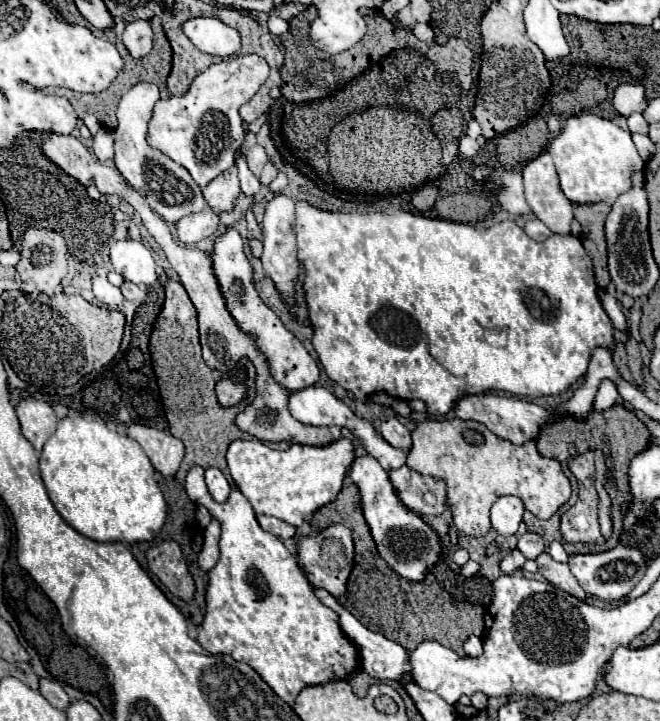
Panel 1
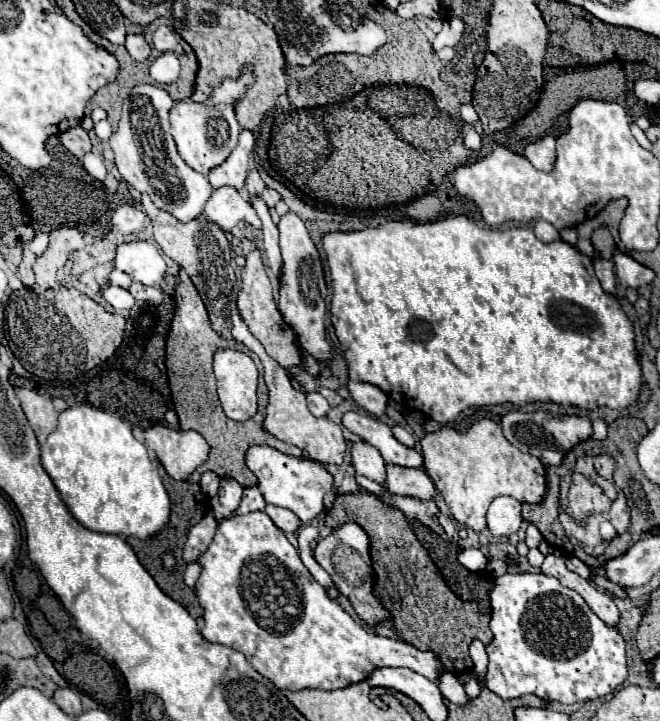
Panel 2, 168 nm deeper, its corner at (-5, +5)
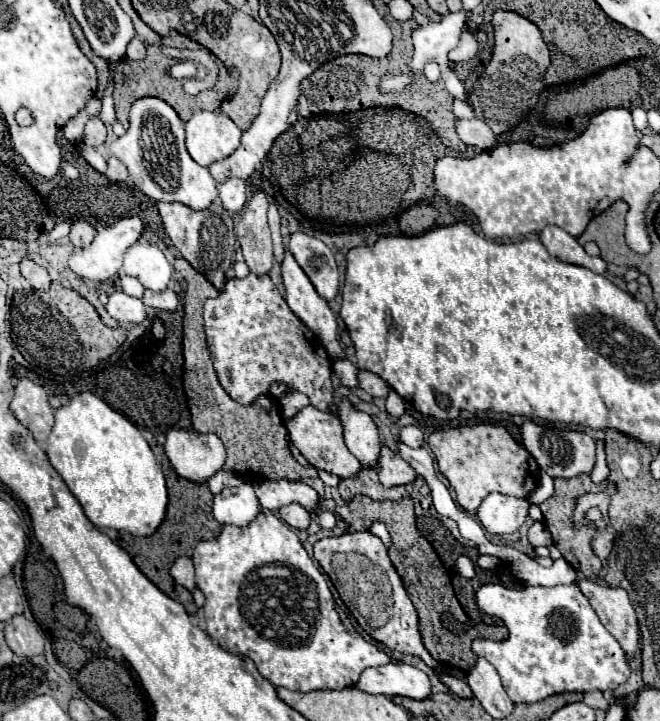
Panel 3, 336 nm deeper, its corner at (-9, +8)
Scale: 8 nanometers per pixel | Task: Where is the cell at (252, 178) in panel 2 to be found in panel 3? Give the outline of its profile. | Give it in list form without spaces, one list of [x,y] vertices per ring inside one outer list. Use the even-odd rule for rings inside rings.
[[[256,190],[242,212],[242,220],[236,226],[244,262],[256,274],[266,274],[274,262],[266,210],[268,210],[266,194],[262,190]]]

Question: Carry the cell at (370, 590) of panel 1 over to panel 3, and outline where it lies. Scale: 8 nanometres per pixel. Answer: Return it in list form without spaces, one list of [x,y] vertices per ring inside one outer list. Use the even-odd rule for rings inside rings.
[[[354,496],[344,506],[338,506],[334,510],[348,526],[350,532],[366,530],[372,526],[374,520],[382,520],[390,532],[390,548],[388,556],[396,568],[396,572],[402,576],[404,588],[414,602],[418,610],[420,620],[420,634],[426,650],[444,666],[452,670],[462,670],[466,674],[476,664],[476,654],[472,652],[472,640],[486,638],[486,640],[504,640],[508,636],[508,630],[502,624],[472,624],[462,632],[462,626],[470,622],[466,612],[462,610],[458,598],[454,596],[450,576],[444,570],[438,556],[434,556],[434,548],[426,538],[420,536],[416,530],[416,516],[414,516],[414,504],[410,498],[402,498],[398,502],[390,500],[372,500],[368,496]]]

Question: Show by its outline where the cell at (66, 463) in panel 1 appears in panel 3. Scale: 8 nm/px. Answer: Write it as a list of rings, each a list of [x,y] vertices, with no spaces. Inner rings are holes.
[[[92,392],[76,394],[68,406],[56,410],[56,424],[48,436],[46,454],[54,470],[62,476],[70,492],[78,498],[86,518],[96,528],[114,528],[126,530],[134,536],[150,536],[164,520],[168,504],[166,480],[148,442],[144,440],[142,431]]]

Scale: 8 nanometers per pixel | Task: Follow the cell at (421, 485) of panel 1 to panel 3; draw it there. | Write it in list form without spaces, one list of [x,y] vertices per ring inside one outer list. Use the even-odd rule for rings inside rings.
[[[386,446],[382,448],[376,472],[384,486],[404,486],[416,480],[416,470]]]

